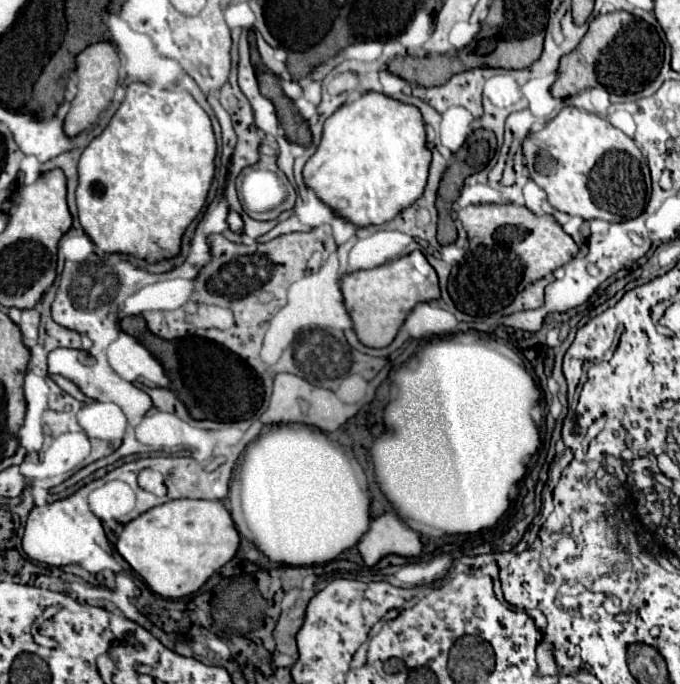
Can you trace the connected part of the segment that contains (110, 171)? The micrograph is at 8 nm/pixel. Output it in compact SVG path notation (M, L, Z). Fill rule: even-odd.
M131 83L107 129L85 147L79 159L77 207L83 231L103 253L133 255L149 263L179 255L185 229L207 201L215 175L216 153L211 121L187 91Z

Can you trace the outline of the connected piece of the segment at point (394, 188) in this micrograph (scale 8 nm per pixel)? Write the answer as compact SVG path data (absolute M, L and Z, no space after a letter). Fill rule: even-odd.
M363 93L357 101L339 107L323 127L323 139L315 155L303 167L303 179L315 195L353 225L383 225L413 205L427 185L431 151L427 147L425 121L415 105L401 103L383 93Z

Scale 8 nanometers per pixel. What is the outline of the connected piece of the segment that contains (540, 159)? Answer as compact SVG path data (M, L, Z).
M565 107L541 131L527 135L523 155L531 179L547 193L557 211L583 219L627 221L641 215L647 205L651 177L641 149L599 115Z

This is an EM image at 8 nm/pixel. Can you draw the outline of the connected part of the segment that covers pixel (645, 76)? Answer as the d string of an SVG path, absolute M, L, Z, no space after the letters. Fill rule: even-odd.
M615 11L615 13L595 17L589 23L589 31L581 39L581 43L569 55L561 57L559 77L553 83L551 93L553 93L553 97L571 97L571 95L577 95L579 91L583 91L587 87L605 87L613 95L639 93L657 79L661 67L663 67L663 41L659 39L655 27L649 25L647 21L643 21L641 17L635 17L633 13Z

